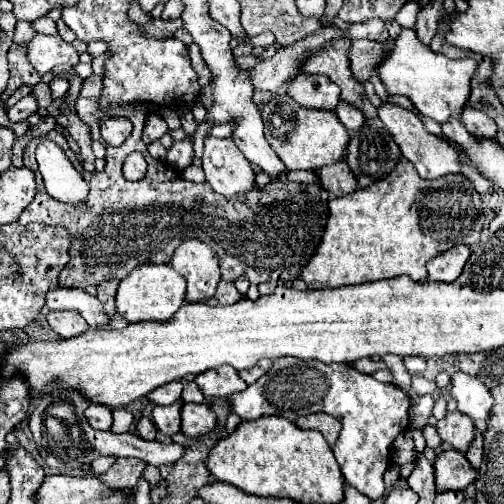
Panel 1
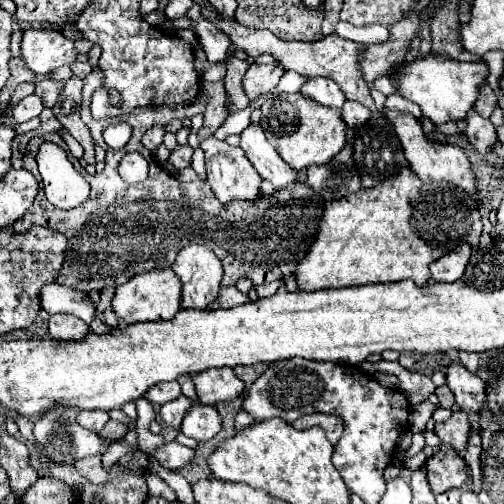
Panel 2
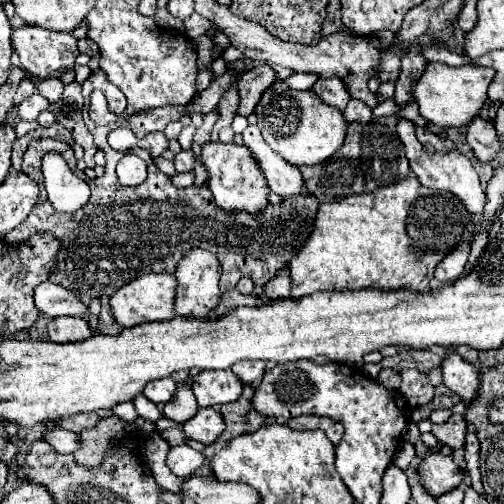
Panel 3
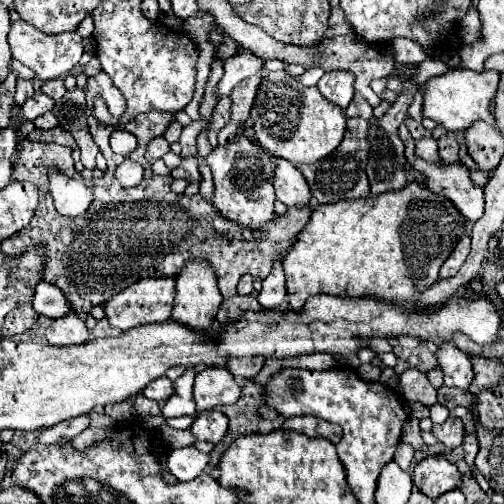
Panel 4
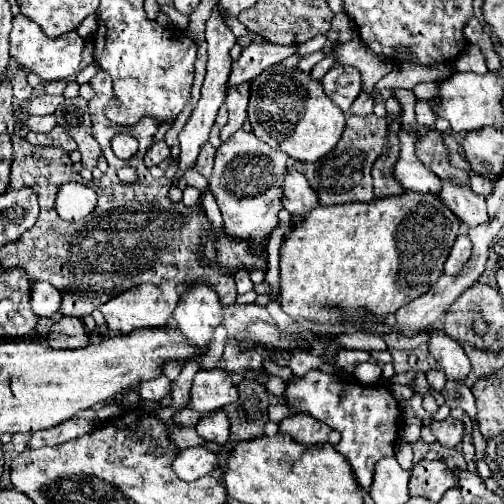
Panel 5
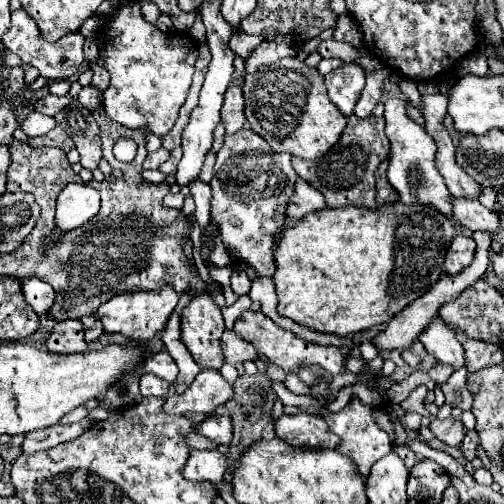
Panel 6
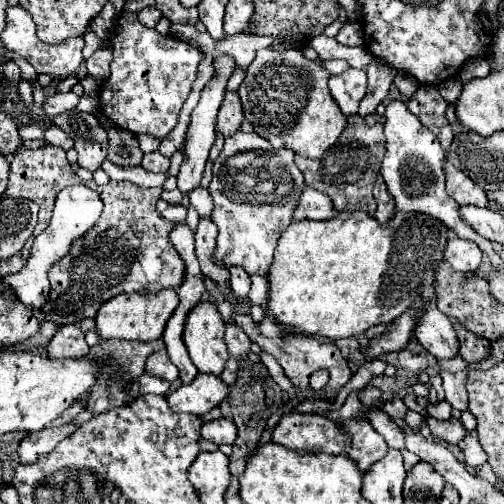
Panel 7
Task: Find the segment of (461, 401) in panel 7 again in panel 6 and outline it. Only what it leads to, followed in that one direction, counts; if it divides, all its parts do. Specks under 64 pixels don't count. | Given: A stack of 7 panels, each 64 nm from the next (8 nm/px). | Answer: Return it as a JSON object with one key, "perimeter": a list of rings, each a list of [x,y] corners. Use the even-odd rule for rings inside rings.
{"perimeter":[[[466,370],[454,372],[442,386],[442,392],[446,396],[446,404],[456,406],[460,410],[470,410],[472,406],[472,394],[466,388]]]}

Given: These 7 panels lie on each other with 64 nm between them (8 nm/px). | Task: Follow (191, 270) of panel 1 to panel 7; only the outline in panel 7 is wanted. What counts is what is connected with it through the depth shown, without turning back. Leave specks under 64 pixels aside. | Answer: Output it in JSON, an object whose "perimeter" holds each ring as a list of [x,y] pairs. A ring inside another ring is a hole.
{"perimeter":[[[204,302],[190,312],[184,328],[184,344],[198,372],[222,374],[230,354],[224,344],[224,320],[214,304]]]}

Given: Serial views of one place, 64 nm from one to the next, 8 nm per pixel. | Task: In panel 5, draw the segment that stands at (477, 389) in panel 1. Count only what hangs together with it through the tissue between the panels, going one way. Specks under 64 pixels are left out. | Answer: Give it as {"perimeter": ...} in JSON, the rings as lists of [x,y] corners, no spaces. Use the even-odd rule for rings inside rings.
{"perimeter":[[[436,328],[428,334],[428,352],[444,368],[448,380],[464,380],[468,376],[470,360],[464,348],[460,346],[460,342],[452,340],[442,328]]]}

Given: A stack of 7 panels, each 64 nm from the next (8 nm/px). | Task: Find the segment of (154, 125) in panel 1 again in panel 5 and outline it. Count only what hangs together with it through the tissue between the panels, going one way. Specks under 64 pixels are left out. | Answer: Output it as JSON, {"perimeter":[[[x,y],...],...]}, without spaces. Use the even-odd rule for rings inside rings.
{"perimeter":[[[162,140],[162,142],[152,144],[152,146],[148,148],[148,152],[146,152],[146,156],[144,156],[144,164],[146,164],[146,168],[150,168],[150,166],[160,164],[162,160],[168,160],[168,158],[170,158],[170,148],[168,148],[166,142]]]}

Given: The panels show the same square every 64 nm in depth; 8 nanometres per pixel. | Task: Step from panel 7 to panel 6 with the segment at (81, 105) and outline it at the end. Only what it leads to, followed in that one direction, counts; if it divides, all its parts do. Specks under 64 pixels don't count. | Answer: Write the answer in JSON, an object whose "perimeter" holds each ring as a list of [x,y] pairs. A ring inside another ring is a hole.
{"perimeter":[[[90,85],[81,89],[78,100],[85,108],[87,108],[90,112],[93,112],[102,102],[102,100],[99,99],[100,96],[100,91]]]}

